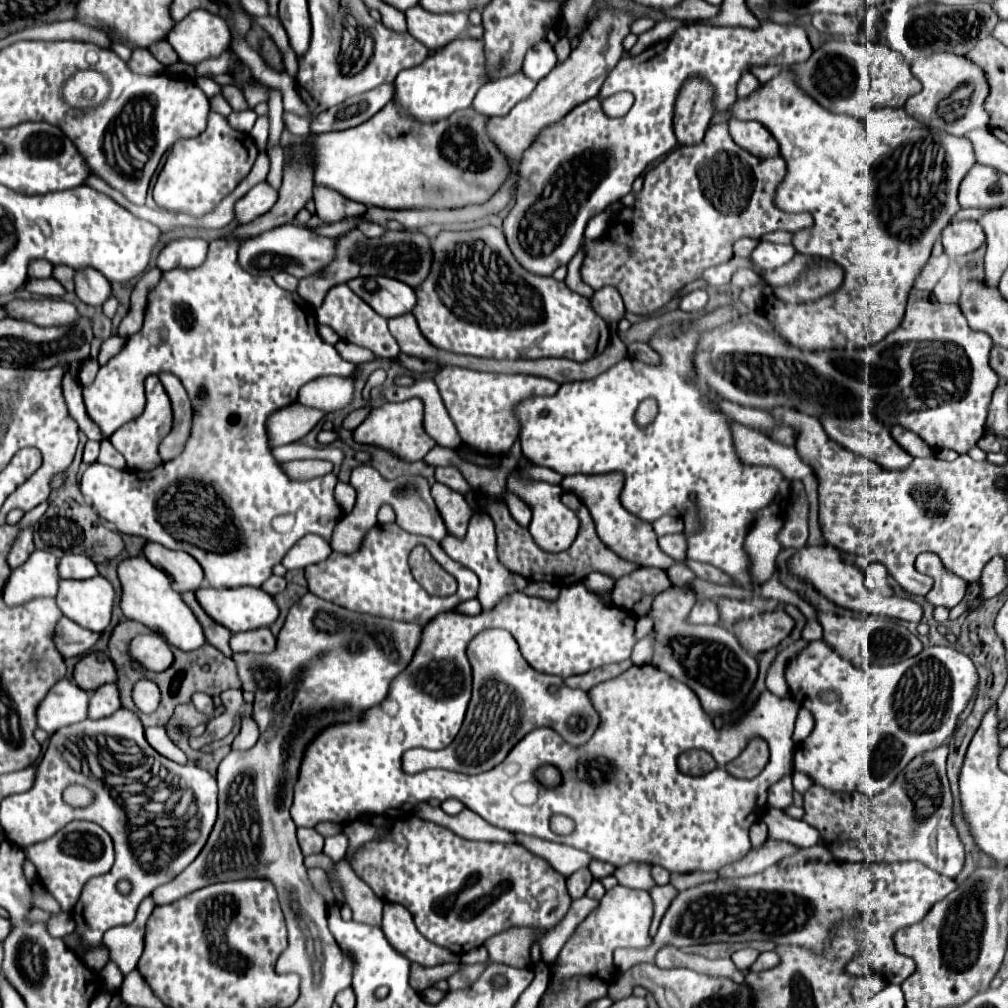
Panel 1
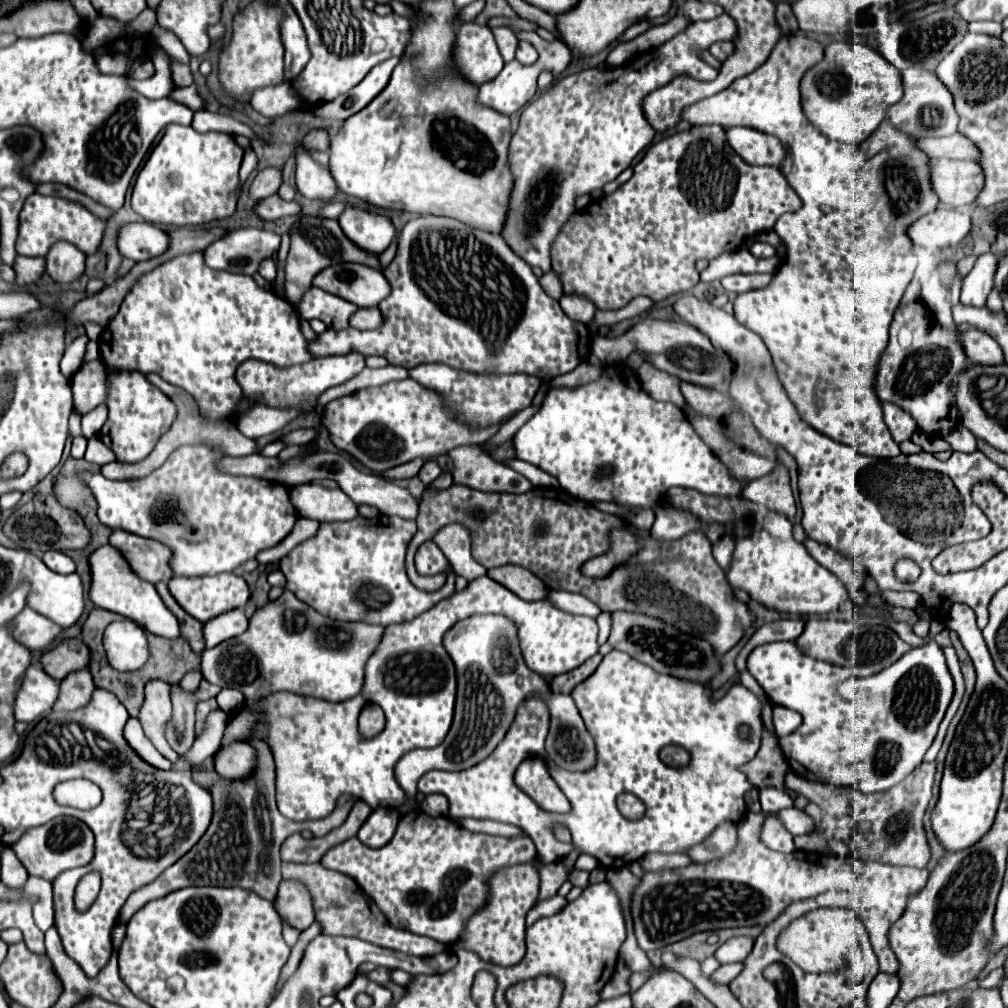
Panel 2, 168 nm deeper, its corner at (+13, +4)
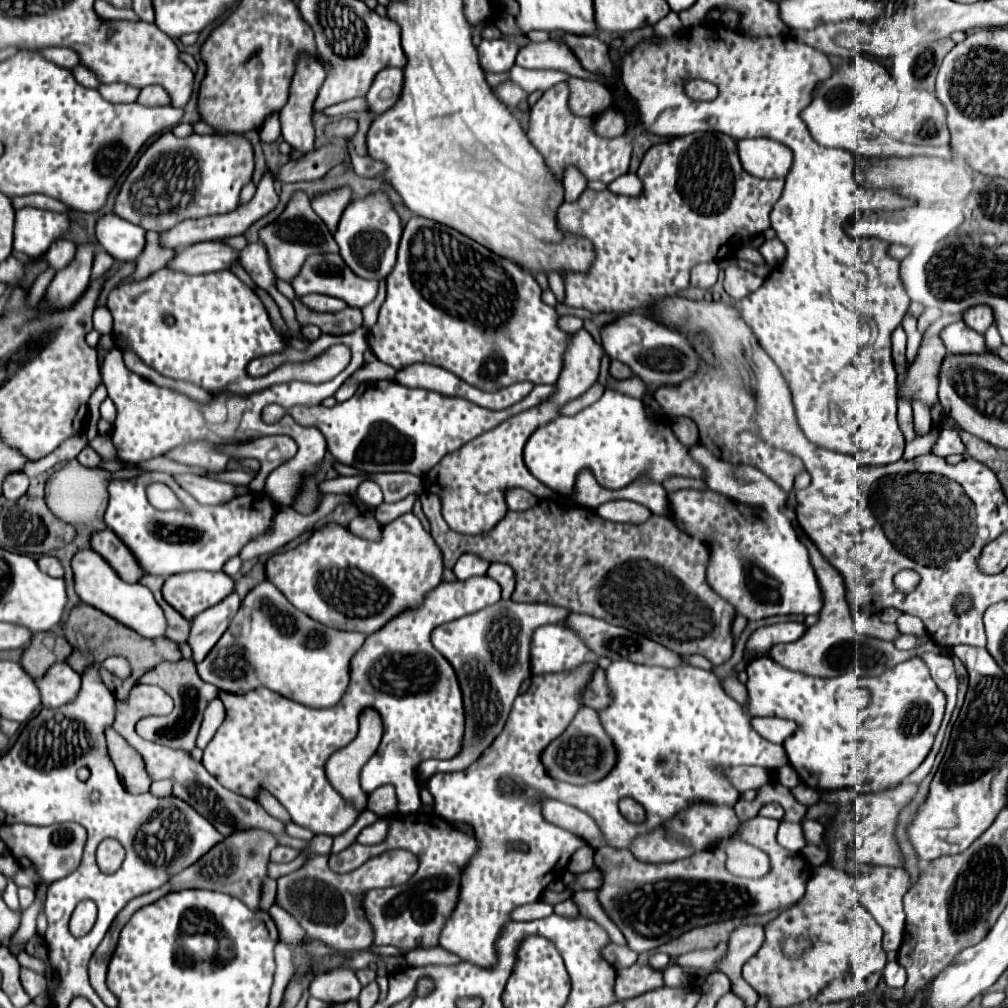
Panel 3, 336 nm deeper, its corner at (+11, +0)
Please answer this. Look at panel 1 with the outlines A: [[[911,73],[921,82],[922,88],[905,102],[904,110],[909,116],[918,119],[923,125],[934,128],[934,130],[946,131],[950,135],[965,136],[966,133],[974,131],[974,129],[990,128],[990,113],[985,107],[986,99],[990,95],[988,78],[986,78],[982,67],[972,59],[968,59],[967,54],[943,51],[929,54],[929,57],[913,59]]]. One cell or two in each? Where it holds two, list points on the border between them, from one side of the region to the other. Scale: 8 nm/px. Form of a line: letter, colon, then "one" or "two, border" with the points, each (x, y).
A: one

